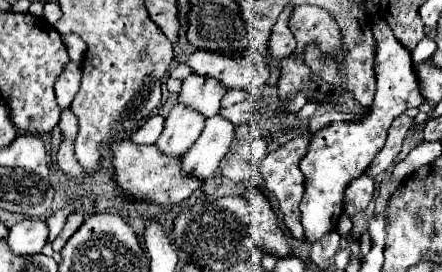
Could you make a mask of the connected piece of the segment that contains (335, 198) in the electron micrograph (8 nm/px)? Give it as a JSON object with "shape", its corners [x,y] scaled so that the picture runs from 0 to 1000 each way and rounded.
{"shape":[[[867,74],[844,88],[844,125],[853,147],[853,213],[848,213],[853,346],[835,426],[821,449],[753,449],[744,471],[717,485],[704,515],[695,574],[681,596],[690,640],[681,824],[690,838],[690,875],[704,897],[758,846],[762,809],[776,787],[776,728],[790,669],[799,654],[812,654],[844,596],[848,566],[867,544],[867,522],[876,507],[889,441],[907,426],[916,404],[948,397],[962,375],[948,287],[939,272],[939,235],[930,221],[930,191],[921,191],[921,176],[907,169],[889,110]]]}

